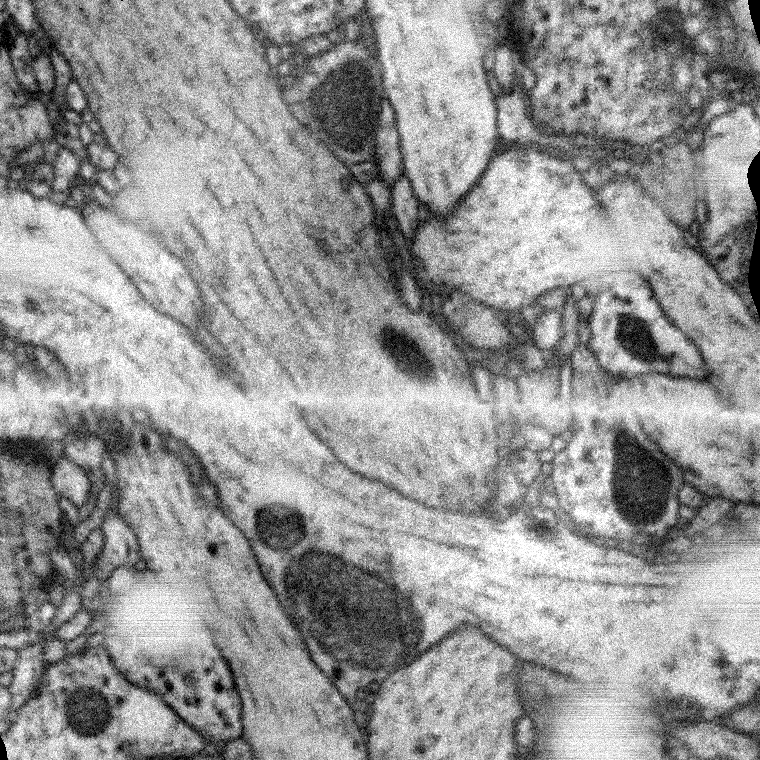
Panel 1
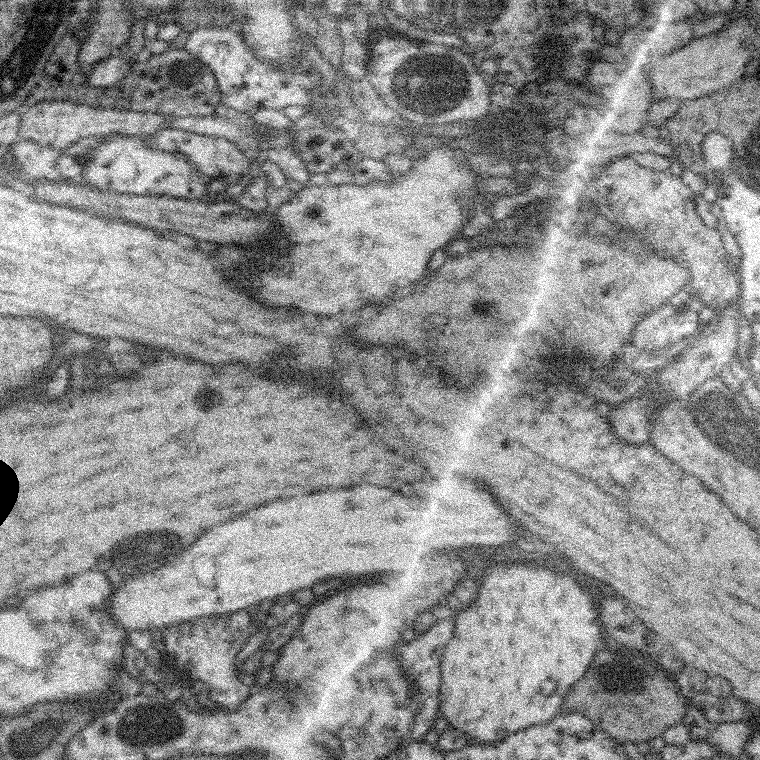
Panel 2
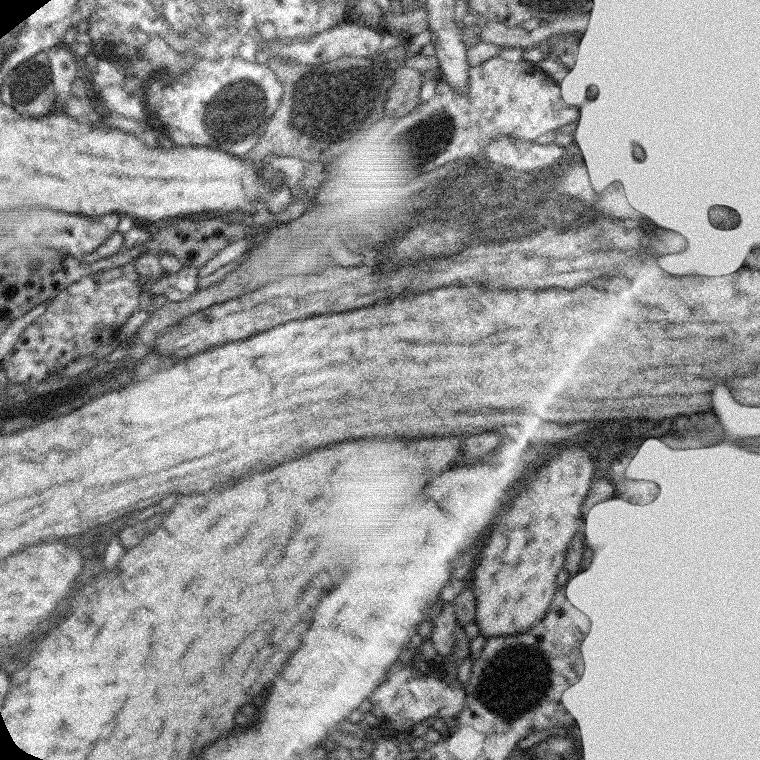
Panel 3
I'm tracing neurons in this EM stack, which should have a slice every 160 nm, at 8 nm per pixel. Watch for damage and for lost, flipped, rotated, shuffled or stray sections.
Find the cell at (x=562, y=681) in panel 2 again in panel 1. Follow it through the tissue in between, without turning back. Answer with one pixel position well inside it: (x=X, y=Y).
(x=529, y=226)

